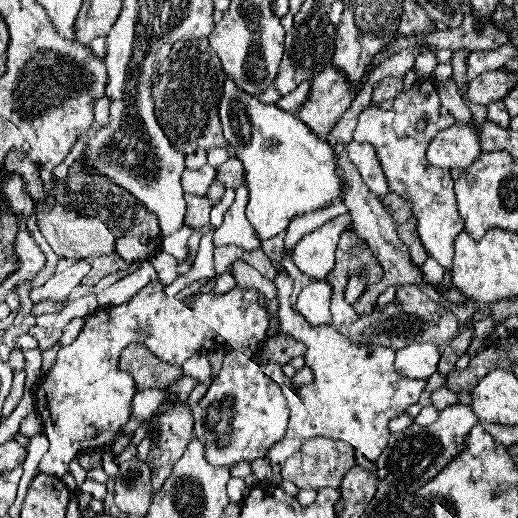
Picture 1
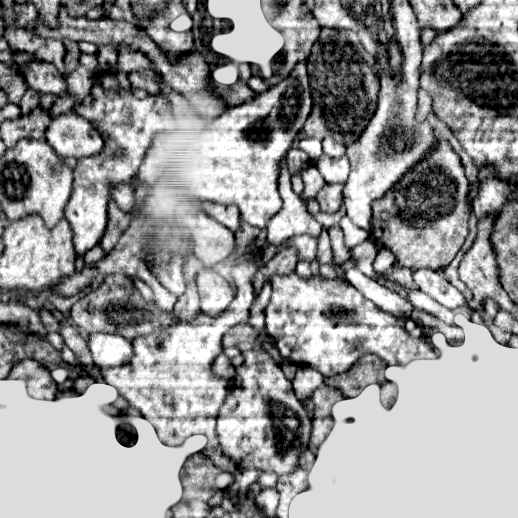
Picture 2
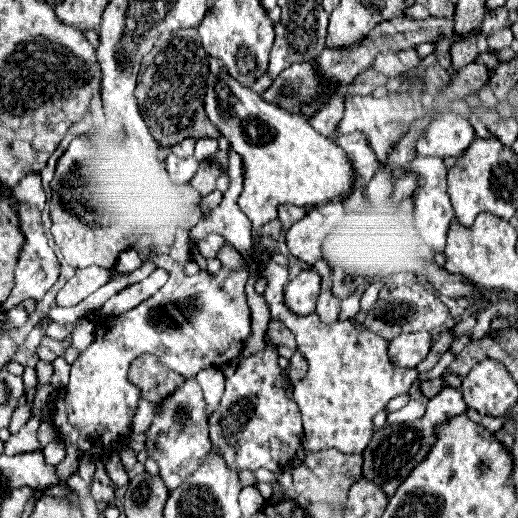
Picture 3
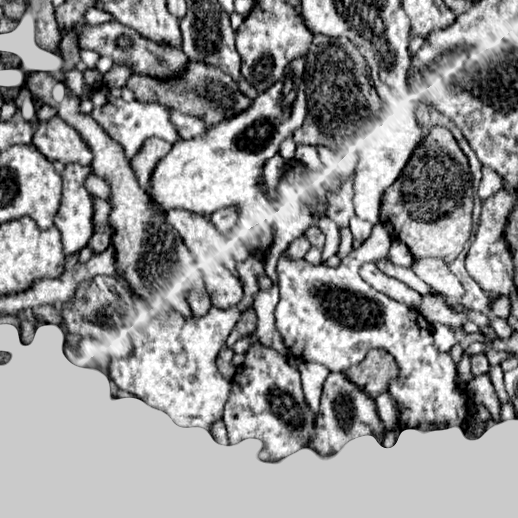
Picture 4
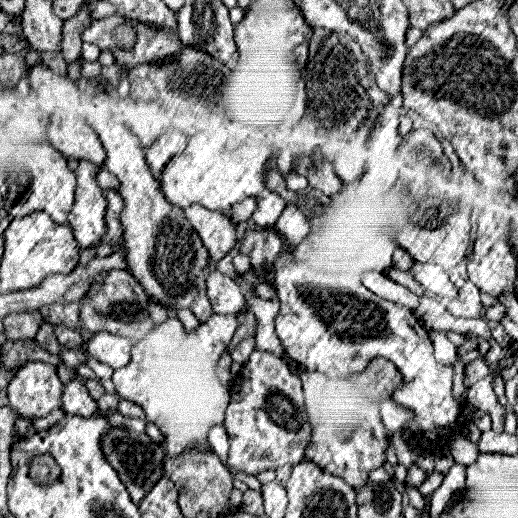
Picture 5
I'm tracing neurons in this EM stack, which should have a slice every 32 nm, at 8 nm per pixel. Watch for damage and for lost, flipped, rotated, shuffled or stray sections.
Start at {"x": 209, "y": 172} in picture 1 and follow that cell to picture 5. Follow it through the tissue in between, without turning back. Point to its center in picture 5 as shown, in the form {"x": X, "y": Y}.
{"x": 351, "y": 167}

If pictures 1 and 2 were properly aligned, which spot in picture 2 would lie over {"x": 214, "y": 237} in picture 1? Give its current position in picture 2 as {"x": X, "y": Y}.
{"x": 314, "y": 227}

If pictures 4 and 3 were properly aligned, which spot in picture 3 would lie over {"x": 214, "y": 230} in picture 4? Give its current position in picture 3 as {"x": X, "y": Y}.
{"x": 297, "y": 223}

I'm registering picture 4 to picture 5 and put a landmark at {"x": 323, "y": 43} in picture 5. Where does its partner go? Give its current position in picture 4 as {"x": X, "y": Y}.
{"x": 324, "y": 51}

